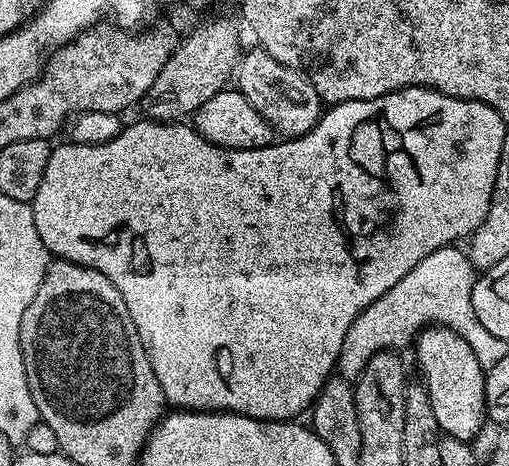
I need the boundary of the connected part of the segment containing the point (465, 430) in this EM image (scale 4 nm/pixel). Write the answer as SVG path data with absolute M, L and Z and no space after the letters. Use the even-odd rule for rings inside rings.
M429 325L414 338L416 365L420 368L422 384L430 395L430 407L434 407L434 419L438 419L441 434L457 437L466 442L486 425L484 412L485 366L478 363L478 355L470 351L470 343L454 331L441 325Z

